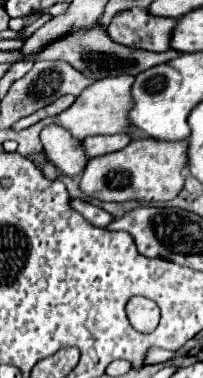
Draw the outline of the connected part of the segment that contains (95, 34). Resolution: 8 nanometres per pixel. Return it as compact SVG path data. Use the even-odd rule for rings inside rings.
M98 25L96 29L84 33L78 31L76 35L68 35L68 39L58 39L56 43L52 43L52 47L46 47L44 51L40 51L40 55L34 55L32 61L38 59L62 59L66 63L70 63L72 67L76 67L78 71L82 71L84 75L88 75L90 79L104 79L104 77L114 77L114 75L138 75L140 71L146 71L148 67L156 67L164 61L170 61L174 57L178 57L180 53L168 49L164 53L150 53L150 51L140 51L140 49L130 49L130 47L120 47L118 43L112 43L112 39L108 39L108 33Z

